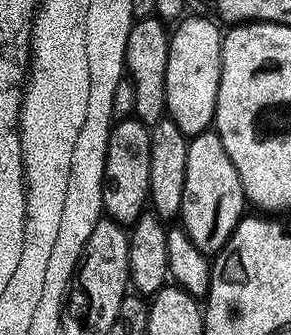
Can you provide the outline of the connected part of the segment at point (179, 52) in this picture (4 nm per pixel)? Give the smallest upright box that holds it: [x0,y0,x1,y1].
[166,18,224,137]

